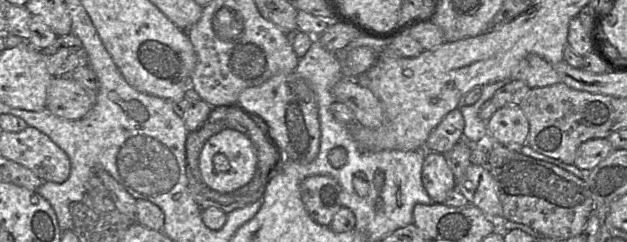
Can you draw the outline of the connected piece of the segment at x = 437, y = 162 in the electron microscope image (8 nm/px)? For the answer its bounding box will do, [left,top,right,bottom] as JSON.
[422,152,455,203]

